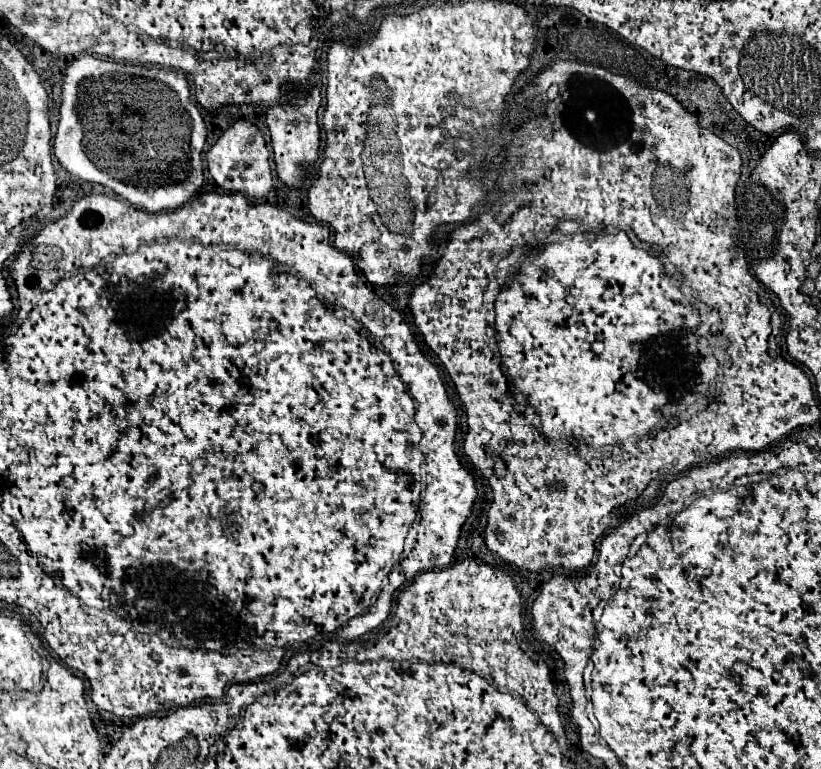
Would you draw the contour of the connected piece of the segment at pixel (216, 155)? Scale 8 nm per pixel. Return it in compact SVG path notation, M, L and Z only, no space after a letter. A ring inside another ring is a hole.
M247 120L233 122L223 136L207 150L207 168L213 180L225 188L227 192L241 192L251 200L263 198L271 190L271 166L269 165L269 152L265 148L263 134L259 128Z

